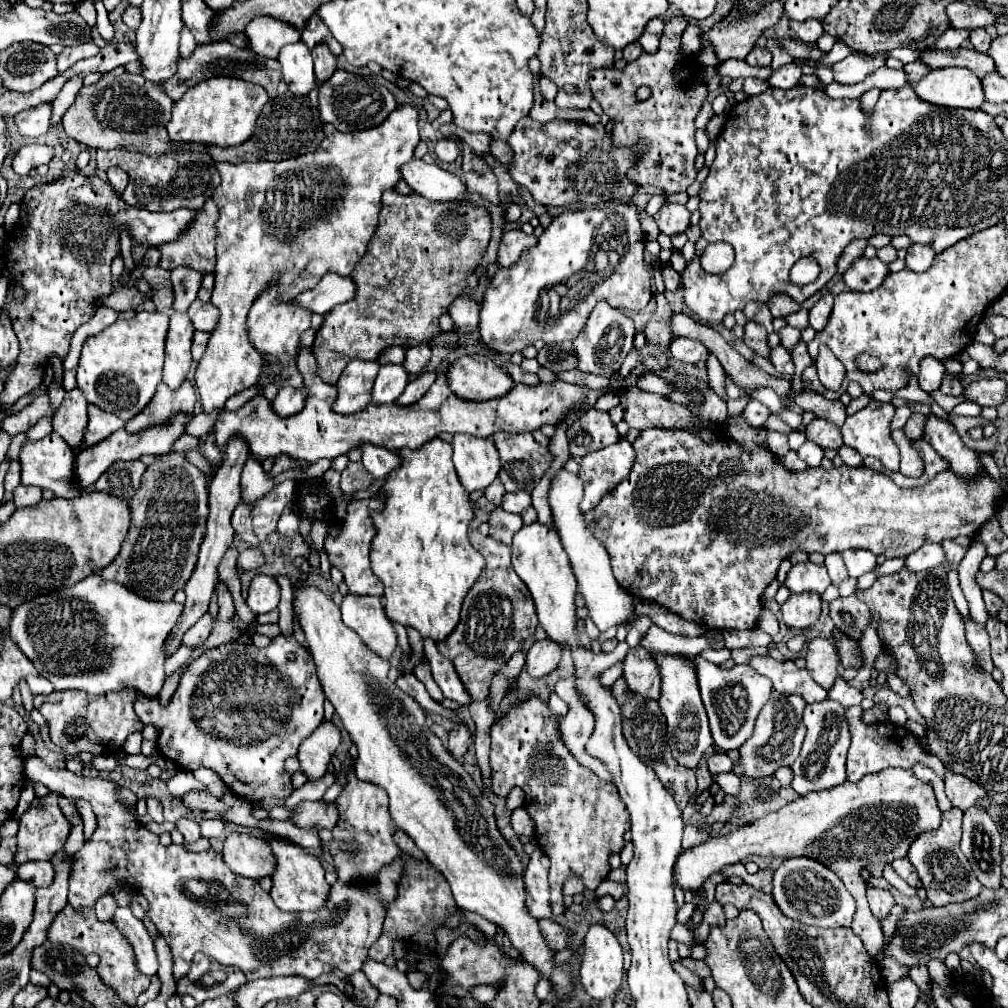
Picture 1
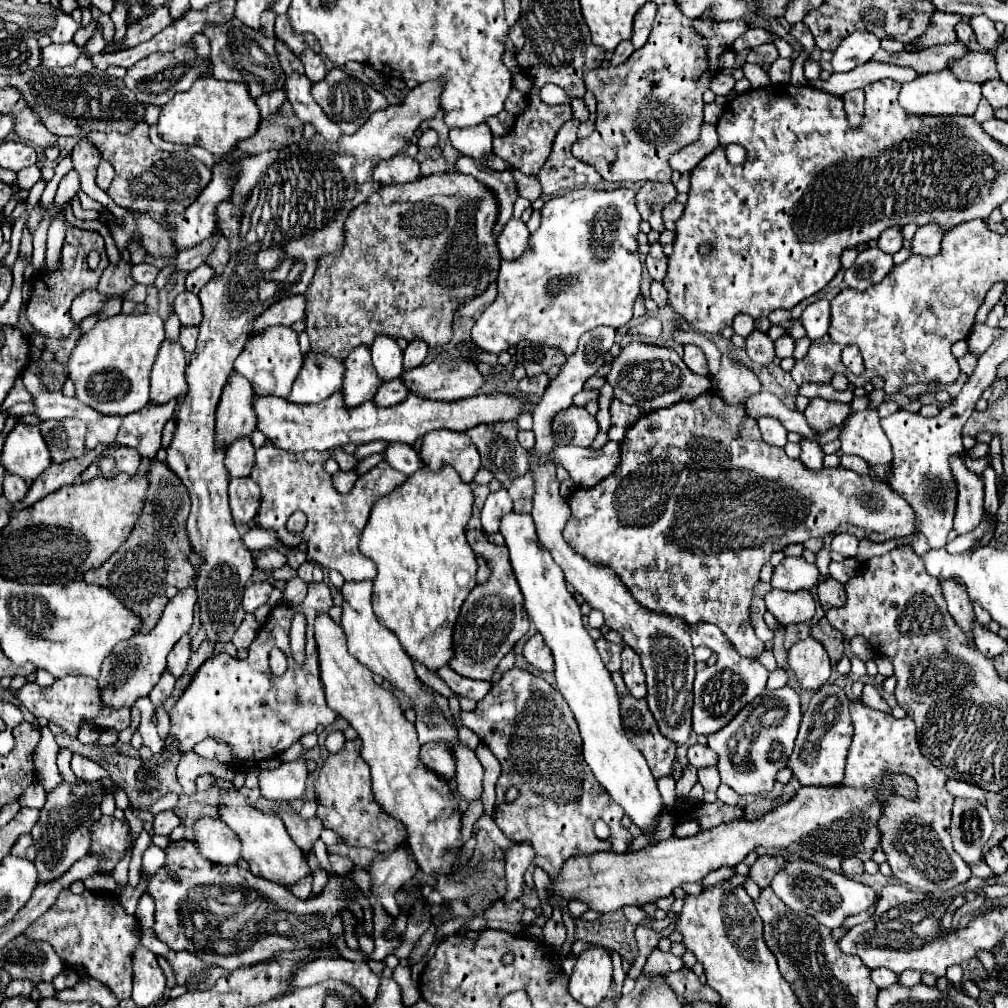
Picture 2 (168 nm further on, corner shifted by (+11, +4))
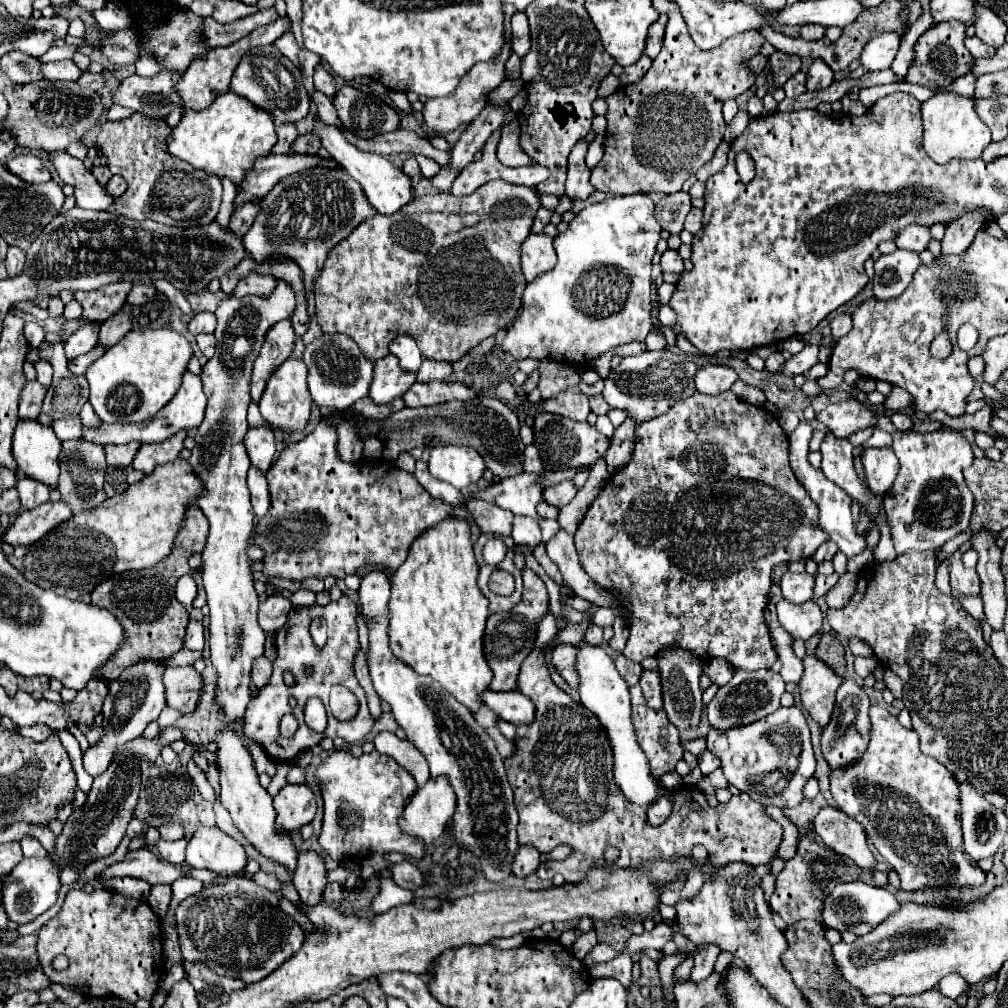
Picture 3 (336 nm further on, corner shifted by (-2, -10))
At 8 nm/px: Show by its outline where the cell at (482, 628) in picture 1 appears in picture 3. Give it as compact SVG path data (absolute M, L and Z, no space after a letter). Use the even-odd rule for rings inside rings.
M524 569L524 595L522 601L512 607L512 611L506 611L504 615L490 615L486 623L486 635L484 635L484 653L488 659L490 669L494 671L494 679L490 683L492 691L512 691L516 689L516 679L522 661L528 657L528 651L532 651L532 643L536 639L536 627L542 619L542 615L548 611L548 593L542 579L532 571Z

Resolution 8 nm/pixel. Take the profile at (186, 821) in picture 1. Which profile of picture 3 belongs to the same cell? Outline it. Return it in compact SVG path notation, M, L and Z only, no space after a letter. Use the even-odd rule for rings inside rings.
M164 823L158 827L158 831L160 831L160 837L166 841L178 841L184 837L184 829L178 823Z

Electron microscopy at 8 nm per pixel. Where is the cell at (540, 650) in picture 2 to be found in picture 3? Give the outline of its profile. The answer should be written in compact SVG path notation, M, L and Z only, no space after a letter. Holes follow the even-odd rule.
M558 645L552 651L552 663L568 681L568 685L574 689L580 685L580 677L576 675L576 653L578 653L576 645Z

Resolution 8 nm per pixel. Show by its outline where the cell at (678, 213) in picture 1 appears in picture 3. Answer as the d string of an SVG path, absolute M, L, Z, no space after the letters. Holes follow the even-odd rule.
M694 209L688 213L686 217L686 223L684 223L684 229L688 229L692 235L696 235L700 229L702 229L702 209Z

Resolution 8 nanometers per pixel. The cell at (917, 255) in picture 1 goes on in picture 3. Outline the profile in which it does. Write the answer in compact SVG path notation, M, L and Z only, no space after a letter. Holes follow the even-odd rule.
M970 211L960 219L952 221L942 239L942 253L960 255L960 251L966 251L974 241L974 235L982 229L982 225L984 225L984 215L980 211Z

